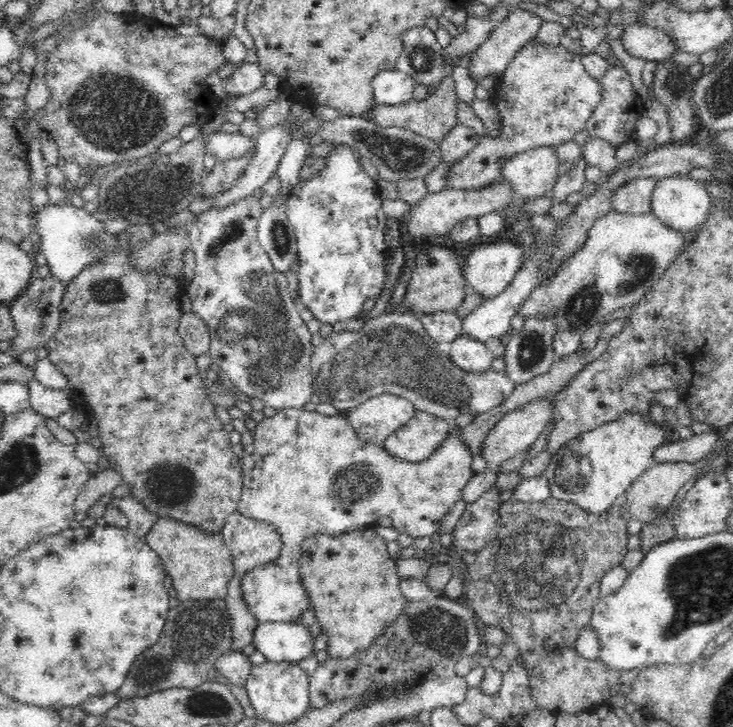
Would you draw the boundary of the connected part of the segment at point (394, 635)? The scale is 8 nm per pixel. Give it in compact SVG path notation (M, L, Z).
M428 596L424 600L408 601L404 612L362 655L348 659L327 659L319 664L309 678L310 707L323 707L336 700L378 692L396 684L420 686L428 679L455 676L456 664L462 658L475 656L483 649L481 624L474 612L456 599Z

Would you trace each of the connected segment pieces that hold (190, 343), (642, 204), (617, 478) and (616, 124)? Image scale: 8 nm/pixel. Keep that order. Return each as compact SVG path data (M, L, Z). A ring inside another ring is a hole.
M194 312L184 313L179 322L178 332L188 352L193 355L207 354L211 343L208 325Z
M638 178L626 182L612 196L612 209L615 212L634 214L651 214L652 192L657 181L650 178Z
M626 412L618 420L602 424L570 440L552 455L544 472L550 485L550 496L573 502L588 512L602 514L654 462L654 452L661 444L672 438L672 430L667 428L664 431L650 416Z
M605 41L598 44L594 52L602 55L608 61L608 70L599 80L602 87L602 100L588 119L587 131L591 136L607 140L616 148L624 144L624 142L640 141L640 138L637 136L636 125L638 120L644 119L645 106L641 102L640 96L632 88L628 71L623 66L613 63L613 53Z

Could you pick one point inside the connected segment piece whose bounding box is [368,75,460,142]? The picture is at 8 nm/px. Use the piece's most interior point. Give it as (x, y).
(433, 117)

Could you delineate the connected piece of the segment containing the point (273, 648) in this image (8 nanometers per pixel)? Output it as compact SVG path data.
M260 622L256 625L253 634L252 645L256 651L264 654L266 661L299 663L303 659L312 656L314 638L310 635L308 627L300 622L292 623Z

